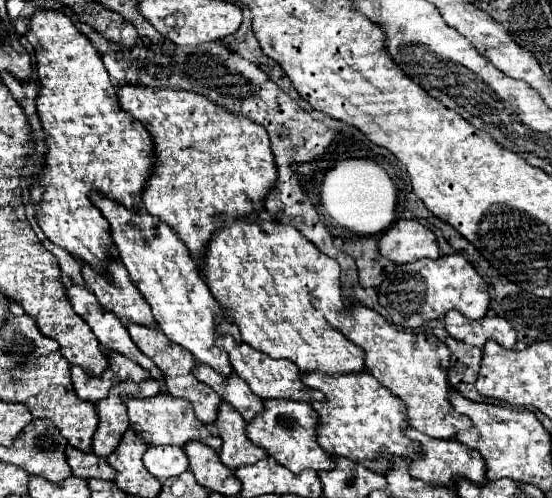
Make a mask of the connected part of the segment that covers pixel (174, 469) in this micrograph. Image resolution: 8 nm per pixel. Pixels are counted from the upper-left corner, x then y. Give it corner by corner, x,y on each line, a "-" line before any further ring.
149,446
143,454
143,464
161,482
175,478
189,468
187,456
179,446

